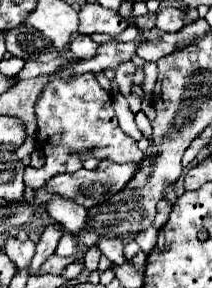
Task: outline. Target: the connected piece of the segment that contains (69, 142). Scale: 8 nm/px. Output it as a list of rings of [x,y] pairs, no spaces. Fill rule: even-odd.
[[[83,74],[69,82],[51,80],[35,104],[35,114],[39,124],[37,138],[45,154],[45,164],[41,168],[25,168],[25,184],[33,190],[41,188],[55,174],[75,172],[83,168],[83,160],[87,156],[85,148],[89,146],[97,148],[91,152],[91,156],[95,156],[97,160],[129,164],[141,162],[143,158],[137,142],[119,128],[113,110],[113,98],[99,86],[95,74]]]

